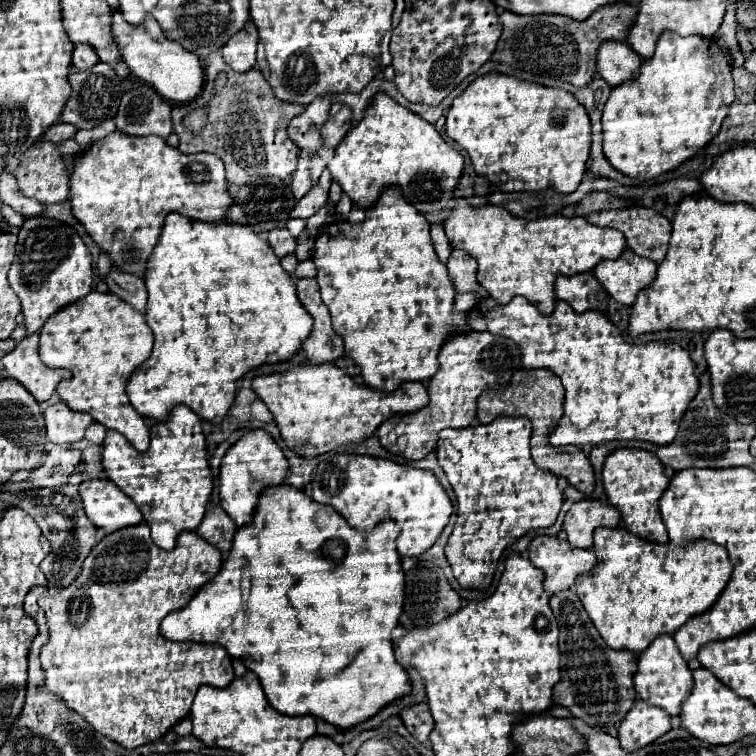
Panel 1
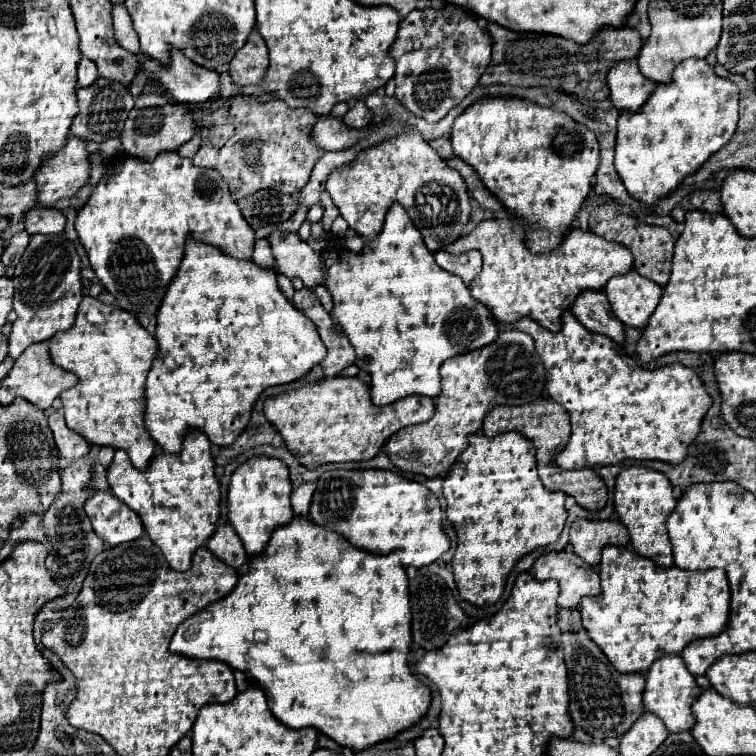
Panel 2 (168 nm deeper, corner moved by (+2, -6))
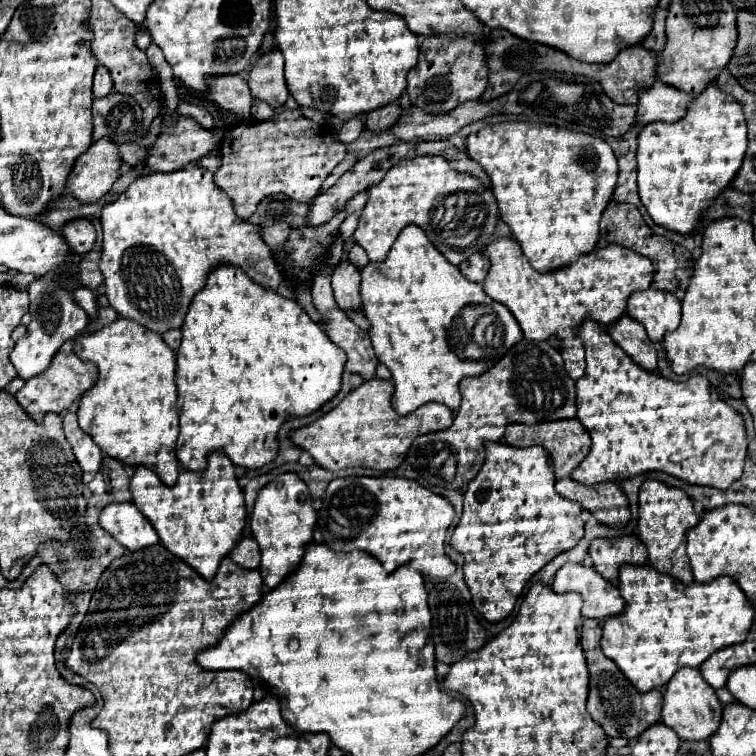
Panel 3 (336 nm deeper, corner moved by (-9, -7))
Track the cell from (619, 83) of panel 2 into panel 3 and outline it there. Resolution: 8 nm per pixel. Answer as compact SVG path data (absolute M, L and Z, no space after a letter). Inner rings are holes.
M657 81L651 89L645 89L639 93L637 119L641 123L679 121L687 113L691 101L693 101L693 95L687 95L671 85Z

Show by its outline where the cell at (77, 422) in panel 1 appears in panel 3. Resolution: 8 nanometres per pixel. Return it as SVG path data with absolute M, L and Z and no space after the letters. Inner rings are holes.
M67 413L63 417L63 429L65 429L65 437L73 447L73 453L81 465L83 471L87 473L97 473L101 467L101 459L103 453L101 449L91 441L91 437L81 431L79 423L77 423L77 415L75 413Z

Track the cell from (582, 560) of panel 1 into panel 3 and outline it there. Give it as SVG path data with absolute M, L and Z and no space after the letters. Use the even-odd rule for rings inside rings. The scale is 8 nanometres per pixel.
M577 563L563 565L555 575L553 591L579 593L585 599L581 611L589 619L605 621L609 617L621 615L625 609L625 601L619 595L619 589L611 581L603 579L593 567Z

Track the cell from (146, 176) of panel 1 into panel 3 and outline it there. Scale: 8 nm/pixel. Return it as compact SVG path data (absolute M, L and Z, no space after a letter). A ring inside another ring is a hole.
M187 165L173 173L151 173L135 179L117 201L103 207L103 257L101 273L105 277L105 295L119 317L137 321L139 325L159 335L169 329L181 329L187 307L197 291L205 287L207 275L219 265L233 265L265 289L277 291L283 281L271 249L261 239L257 225L247 223L235 215L233 203L223 189L213 181L213 173L199 165Z

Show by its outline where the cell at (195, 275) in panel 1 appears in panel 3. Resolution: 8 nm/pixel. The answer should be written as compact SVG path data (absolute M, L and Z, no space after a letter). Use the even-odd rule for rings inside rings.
M223 265L217 267L209 273L207 285L193 297L193 303L187 311L185 317L185 325L181 329L183 333L183 341L177 353L177 411L179 411L179 439L177 439L177 459L179 463L187 469L187 471L205 471L207 469L207 455L209 451L223 451L235 465L245 467L245 469L259 469L267 463L271 463L277 453L279 453L279 429L281 425L287 421L287 417L305 417L311 415L313 411L321 409L327 401L331 401L339 389L341 389L341 377L343 377L343 367L345 367L345 353L343 349L339 349L329 337L327 333L309 319L309 315L297 305L297 301L287 299L275 291L263 289L261 285L257 287L257 283L253 283L241 269L231 267L231 265Z

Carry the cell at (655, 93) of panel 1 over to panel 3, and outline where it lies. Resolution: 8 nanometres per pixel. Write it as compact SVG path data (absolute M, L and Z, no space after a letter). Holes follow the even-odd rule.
M711 83L697 95L687 115L677 123L649 123L639 133L637 183L641 203L651 219L679 235L701 231L705 211L719 191L725 191L747 151L747 123L743 107Z

